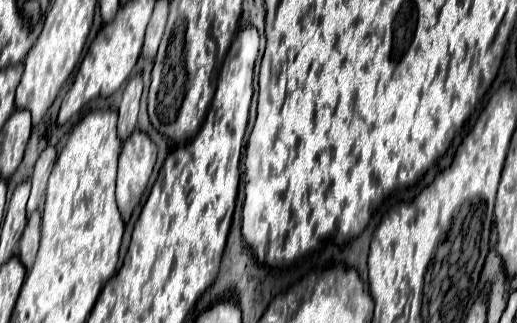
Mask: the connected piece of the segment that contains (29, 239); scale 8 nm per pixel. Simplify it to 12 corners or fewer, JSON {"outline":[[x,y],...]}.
{"outline":[[41,212],[31,214],[21,242],[19,260],[27,270],[35,262],[41,240]]}

